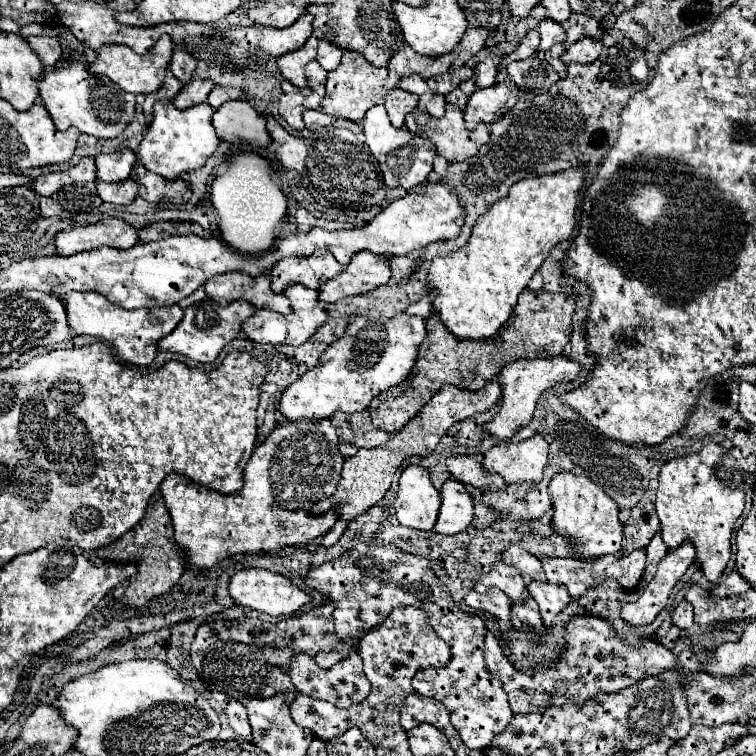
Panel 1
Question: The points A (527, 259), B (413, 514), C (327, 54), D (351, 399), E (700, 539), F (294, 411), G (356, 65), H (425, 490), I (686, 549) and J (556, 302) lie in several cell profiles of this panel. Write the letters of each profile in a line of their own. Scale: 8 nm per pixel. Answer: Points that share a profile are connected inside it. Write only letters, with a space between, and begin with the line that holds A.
A
B H
C
D F
E
G
I
J

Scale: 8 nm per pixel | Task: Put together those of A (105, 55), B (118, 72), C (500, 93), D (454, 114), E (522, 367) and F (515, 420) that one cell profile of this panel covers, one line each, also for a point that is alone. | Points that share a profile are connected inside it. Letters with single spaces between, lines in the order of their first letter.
A B
C
D
E F

